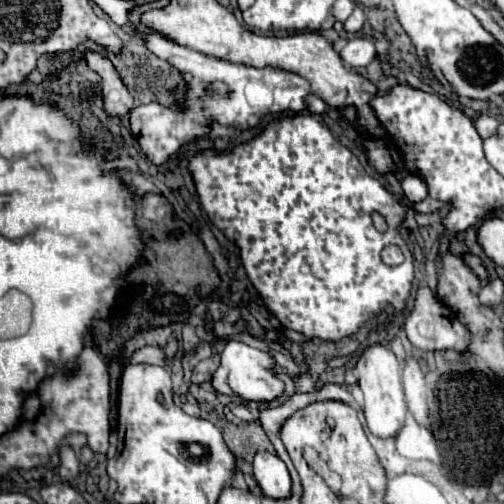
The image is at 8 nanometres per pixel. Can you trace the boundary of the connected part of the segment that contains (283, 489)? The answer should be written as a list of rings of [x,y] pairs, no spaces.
[[[258,451],[254,457],[254,477],[264,495],[274,499],[290,497],[290,475],[278,455]]]

